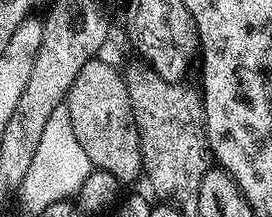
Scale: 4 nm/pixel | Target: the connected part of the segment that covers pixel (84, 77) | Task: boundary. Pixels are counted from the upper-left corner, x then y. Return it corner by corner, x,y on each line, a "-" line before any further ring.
102,59
84,62
80,74
76,74
76,82
72,82
68,90
64,107
72,118
72,130
76,138
80,138
80,146
84,146
84,154
88,154
91,165
102,168
117,180
129,182
143,175
140,138
125,75

